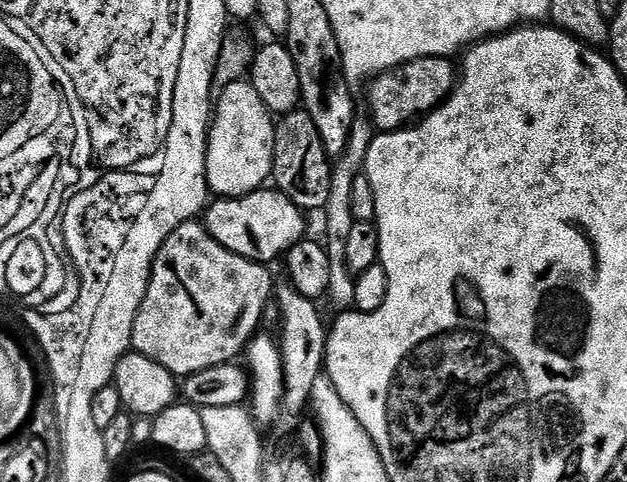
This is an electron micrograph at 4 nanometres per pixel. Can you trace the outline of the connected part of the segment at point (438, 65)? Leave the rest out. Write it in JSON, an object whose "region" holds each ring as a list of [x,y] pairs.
{"region":[[[419,57],[417,61],[408,61],[389,73],[379,73],[371,78],[367,86],[371,124],[381,133],[394,133],[411,126],[421,115],[427,115],[436,106],[444,104],[458,84],[458,69],[452,63],[447,57]]]}

